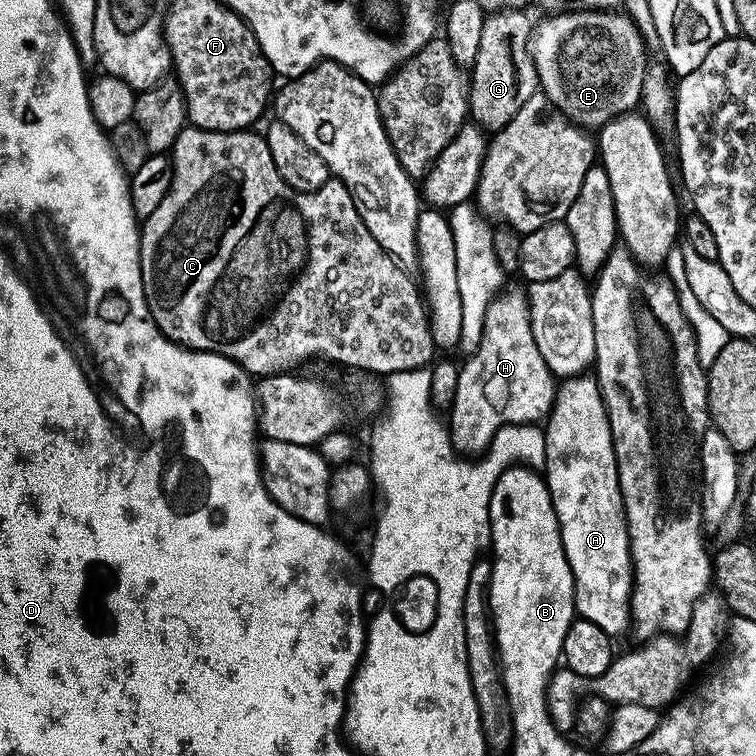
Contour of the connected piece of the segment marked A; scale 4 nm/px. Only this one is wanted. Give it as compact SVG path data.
M595 375L561 379L556 401L546 420L546 458L542 472L560 523L572 581L576 584L576 611L579 619L594 622L608 636L619 638L624 631L629 631L632 622L632 547L608 411Z

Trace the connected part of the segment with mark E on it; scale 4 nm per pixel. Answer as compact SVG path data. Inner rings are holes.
M573 10L571 12L558 12L545 15L544 21L535 25L532 34L532 61L536 64L536 73L540 79L540 88L546 97L549 105L557 104L559 111L567 116L574 124L580 125L585 130L599 130L605 124L609 124L616 116L622 116L625 112L633 111L640 104L640 95L644 85L644 74L646 71L646 59L644 60L644 50L646 43L642 39L639 30L632 21L631 16L620 10Z

